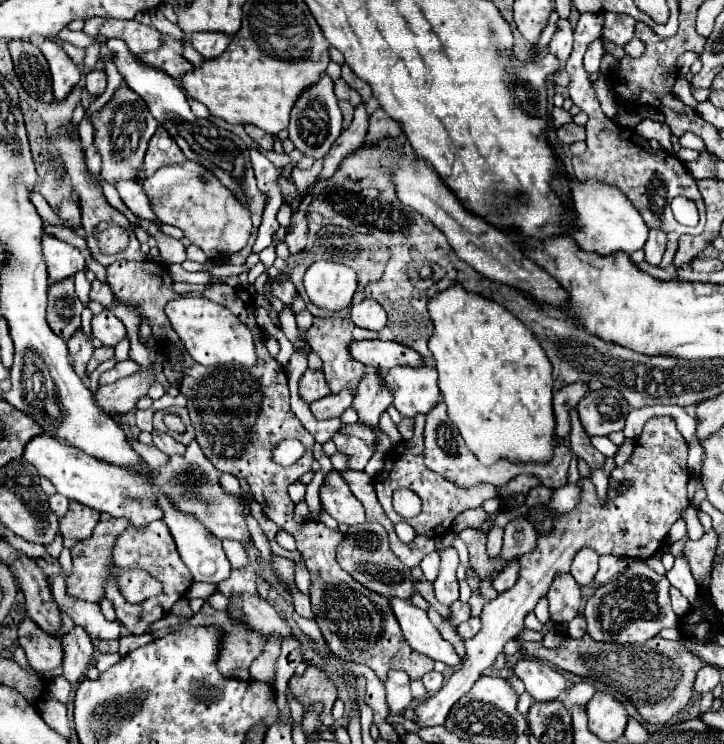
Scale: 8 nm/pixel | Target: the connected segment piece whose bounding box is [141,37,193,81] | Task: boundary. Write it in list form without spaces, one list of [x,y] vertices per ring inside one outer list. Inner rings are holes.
[[[165,37],[165,41],[163,41],[159,51],[143,53],[141,57],[153,69],[159,69],[159,71],[167,73],[169,77],[173,77],[175,81],[181,81],[181,77],[185,73],[189,73],[193,69],[193,65],[181,55],[181,49],[175,43],[177,41],[173,41],[171,37]]]

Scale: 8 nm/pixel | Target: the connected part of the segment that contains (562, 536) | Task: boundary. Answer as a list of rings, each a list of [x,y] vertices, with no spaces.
[[[651,417],[645,423],[629,461],[621,469],[611,471],[609,503],[605,507],[599,505],[591,479],[579,481],[583,489],[579,505],[571,513],[555,519],[553,531],[545,537],[537,537],[537,547],[519,559],[519,581],[513,589],[501,593],[495,601],[489,601],[483,607],[481,631],[465,641],[467,659],[435,695],[417,705],[413,723],[417,727],[435,727],[445,723],[449,709],[459,701],[459,697],[469,693],[473,683],[493,665],[495,657],[503,651],[503,645],[523,631],[525,615],[535,609],[541,597],[547,595],[553,577],[559,573],[569,573],[571,561],[579,549],[589,547],[599,555],[633,559],[649,559],[655,555],[665,545],[671,525],[689,505],[687,481],[687,443],[677,431],[675,421],[671,417]]]

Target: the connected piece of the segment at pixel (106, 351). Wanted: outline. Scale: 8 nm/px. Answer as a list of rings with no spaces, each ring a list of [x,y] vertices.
[[[99,347],[99,349],[95,349],[93,351],[93,357],[91,357],[91,361],[89,361],[89,365],[87,365],[87,373],[91,373],[93,369],[97,369],[103,361],[109,361],[109,359],[113,359],[113,347]]]

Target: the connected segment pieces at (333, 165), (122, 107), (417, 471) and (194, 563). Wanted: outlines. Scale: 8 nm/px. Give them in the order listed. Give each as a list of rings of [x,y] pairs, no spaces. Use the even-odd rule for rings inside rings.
[[[361,103],[361,105],[355,109],[355,117],[353,117],[351,127],[345,129],[345,131],[341,131],[339,139],[333,143],[331,151],[329,151],[327,157],[323,159],[323,169],[321,169],[317,181],[333,177],[333,173],[335,173],[335,169],[339,169],[341,161],[343,161],[345,157],[349,157],[351,153],[355,153],[355,151],[363,145],[365,133],[367,133],[367,121],[369,121],[369,117],[367,117],[365,105]]]
[[[123,81],[121,87],[113,93],[111,101],[91,117],[91,123],[97,131],[95,145],[103,157],[103,179],[109,183],[115,183],[119,179],[135,179],[135,171],[143,163],[147,143],[159,127],[155,117],[151,117],[147,103]]]
[[[417,415],[415,421],[417,421],[417,427],[415,427],[413,439],[401,443],[401,445],[397,445],[397,449],[393,449],[393,451],[387,455],[385,467],[383,467],[381,475],[379,475],[379,479],[375,481],[375,491],[377,491],[379,503],[383,505],[387,517],[389,517],[393,523],[405,521],[405,523],[409,523],[409,525],[415,529],[417,535],[427,535],[427,537],[433,537],[433,539],[435,539],[435,537],[441,537],[443,533],[449,531],[449,527],[453,525],[453,519],[455,519],[459,513],[483,505],[485,499],[491,499],[491,497],[507,497],[507,495],[513,495],[513,493],[523,493],[523,495],[527,495],[529,489],[533,489],[533,487],[539,485],[539,481],[537,481],[535,477],[531,477],[531,475],[519,475],[519,477],[515,477],[509,485],[505,485],[503,489],[501,489],[501,487],[497,489],[497,487],[493,487],[493,485],[477,485],[477,487],[471,487],[471,489],[461,489],[461,487],[457,487],[455,483],[445,481],[439,473],[429,471],[429,469],[425,467],[425,463],[423,463],[423,425],[425,425],[425,415]],[[399,487],[407,487],[407,489],[411,489],[413,493],[419,495],[419,499],[421,499],[421,503],[423,503],[423,509],[421,509],[421,513],[419,513],[417,517],[413,517],[413,519],[403,519],[403,517],[393,509],[393,505],[391,505],[391,495],[393,495],[393,491],[399,489]]]
[[[159,497],[159,505],[165,511],[163,521],[167,523],[171,535],[173,535],[173,539],[177,543],[179,555],[181,555],[183,563],[189,567],[193,579],[195,581],[205,581],[205,583],[215,583],[215,585],[221,583],[223,579],[227,579],[229,573],[231,573],[231,565],[229,565],[229,559],[225,557],[225,551],[221,547],[221,541],[215,539],[195,517],[191,517],[187,513],[175,511],[167,497]]]

